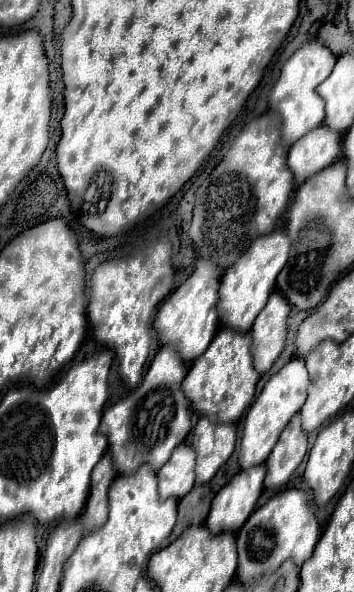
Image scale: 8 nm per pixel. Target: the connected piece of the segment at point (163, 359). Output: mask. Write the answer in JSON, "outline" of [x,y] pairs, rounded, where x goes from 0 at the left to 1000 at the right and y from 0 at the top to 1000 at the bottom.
{"outline":[[[455,586],[398,650],[364,671],[297,691],[285,728],[308,738],[308,762],[336,802],[376,799],[398,785],[393,779],[421,779],[438,796],[455,792],[477,779],[489,758],[523,745],[540,725],[534,677],[511,660],[511,644],[523,633],[528,617],[506,596],[489,586]]]}

